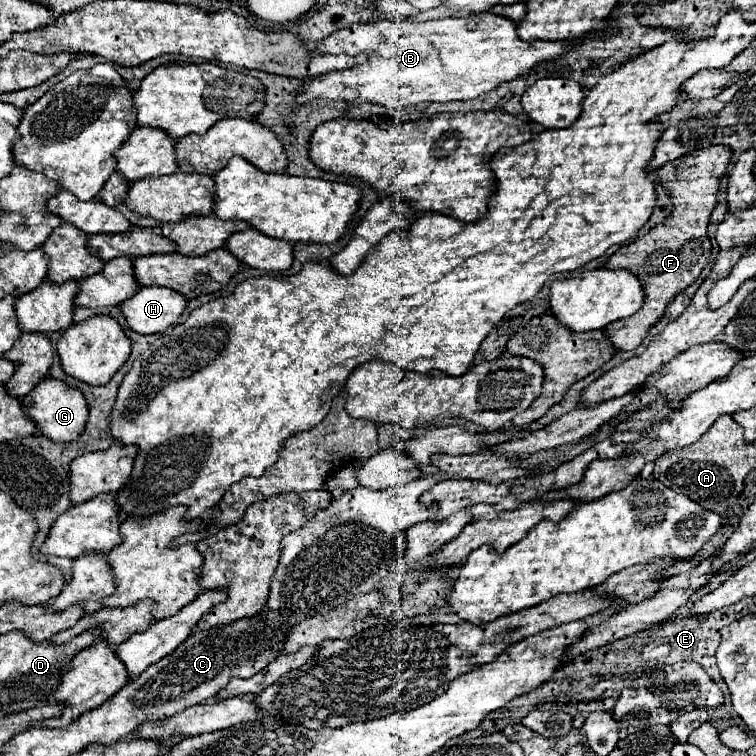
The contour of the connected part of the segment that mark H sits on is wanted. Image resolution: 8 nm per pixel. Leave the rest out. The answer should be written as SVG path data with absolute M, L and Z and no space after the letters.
M141 288L135 296L123 302L123 316L129 328L139 334L157 334L173 326L183 310L187 308L187 298L179 292L169 292L171 288Z

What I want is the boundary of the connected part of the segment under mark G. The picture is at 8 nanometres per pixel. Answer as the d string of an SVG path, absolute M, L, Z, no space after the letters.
M51 376L43 378L27 396L21 398L21 402L23 402L23 412L27 412L27 416L31 420L35 420L39 432L43 436L49 436L51 440L73 442L85 430L85 424L87 424L87 418L89 418L87 400L85 400L81 390L67 386L63 380L57 380L57 378L51 378Z

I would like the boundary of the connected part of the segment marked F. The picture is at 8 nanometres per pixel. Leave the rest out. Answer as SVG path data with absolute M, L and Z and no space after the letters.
M713 144L703 150L685 154L657 170L659 180L669 190L673 200L673 214L663 222L651 228L643 238L637 238L631 244L621 246L605 264L605 268L625 268L641 280L645 288L645 304L639 312L629 318L621 318L609 328L605 328L609 340L619 350L635 350L645 340L647 332L661 320L665 308L671 300L691 286L711 256L711 242L707 236L707 224L713 208L717 206L719 182L727 172L727 164L733 158L733 150L723 144Z

